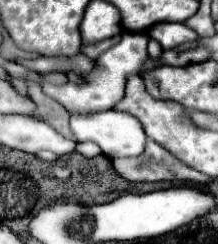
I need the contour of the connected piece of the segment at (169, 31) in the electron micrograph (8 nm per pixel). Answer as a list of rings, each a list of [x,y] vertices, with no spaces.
[[[161,22],[149,28],[149,36],[161,44],[163,50],[177,48],[185,42],[193,42],[199,38],[199,34],[185,24],[171,24],[171,22]]]

